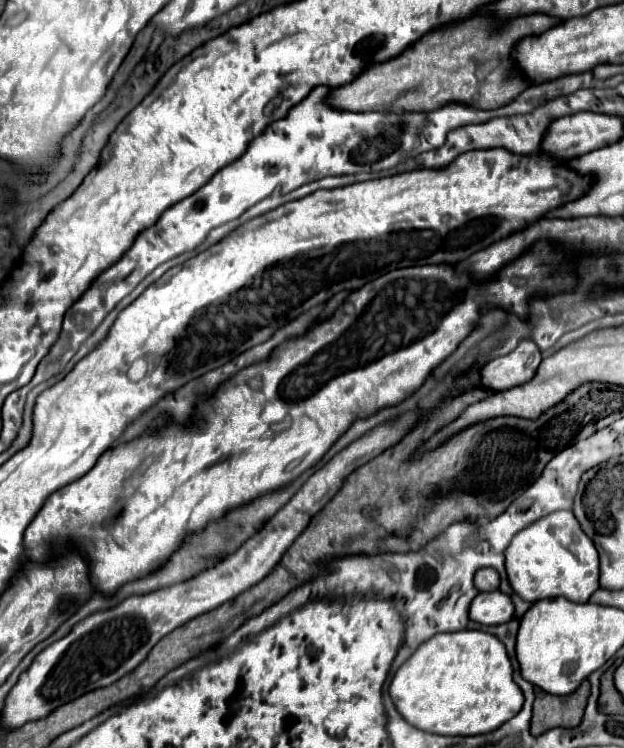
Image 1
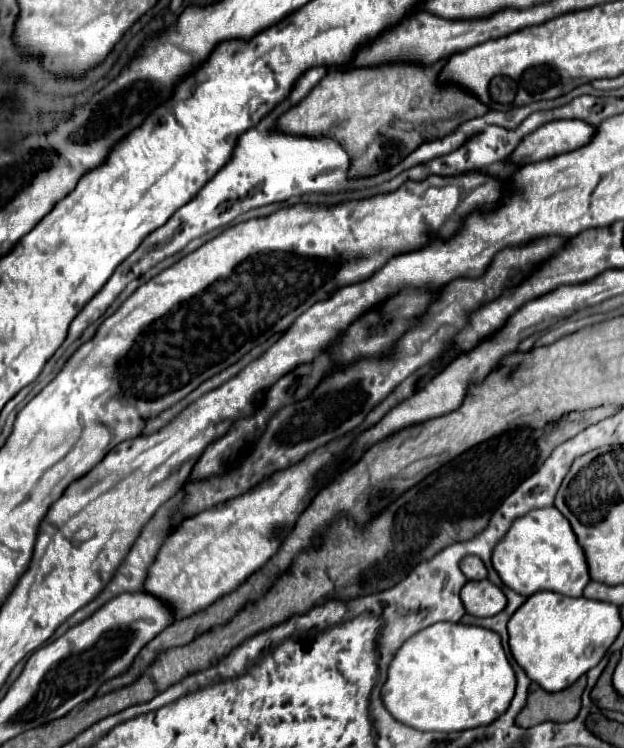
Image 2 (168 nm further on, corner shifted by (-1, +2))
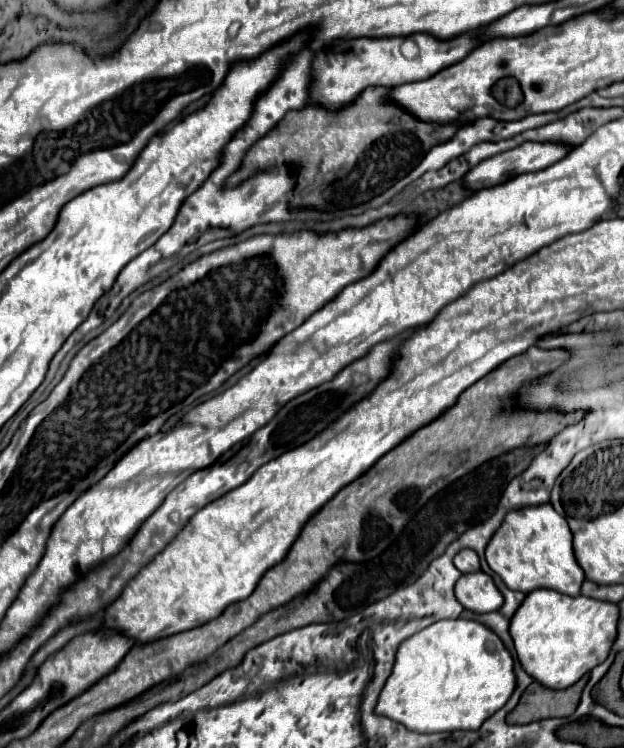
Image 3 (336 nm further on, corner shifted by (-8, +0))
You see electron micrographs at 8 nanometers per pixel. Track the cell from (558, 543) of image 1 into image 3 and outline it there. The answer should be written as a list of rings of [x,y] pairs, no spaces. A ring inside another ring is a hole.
[[[551,504],[523,506],[509,510],[501,526],[491,536],[485,558],[489,568],[501,576],[507,588],[529,594],[537,588],[551,588],[561,594],[577,596],[585,580],[581,566],[573,556],[571,530],[561,514],[553,510]]]

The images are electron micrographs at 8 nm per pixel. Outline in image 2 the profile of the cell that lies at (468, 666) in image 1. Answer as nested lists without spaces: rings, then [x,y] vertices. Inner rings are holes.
[[[438,622],[420,630],[398,650],[388,668],[382,702],[394,718],[416,730],[462,732],[488,726],[500,718],[508,710],[514,690],[514,670],[496,632],[480,626]]]

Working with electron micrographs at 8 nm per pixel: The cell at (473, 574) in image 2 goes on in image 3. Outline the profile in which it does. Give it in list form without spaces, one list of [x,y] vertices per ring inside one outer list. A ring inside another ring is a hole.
[[[469,548],[457,552],[455,558],[453,558],[453,564],[455,564],[457,570],[463,572],[463,574],[467,574],[467,572],[477,572],[477,570],[479,570],[479,558],[477,558],[477,554],[475,554],[473,550],[469,550]]]

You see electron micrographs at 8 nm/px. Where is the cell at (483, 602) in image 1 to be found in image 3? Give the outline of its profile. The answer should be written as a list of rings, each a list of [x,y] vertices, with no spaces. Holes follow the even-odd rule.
[[[485,572],[461,574],[455,582],[455,596],[459,604],[471,612],[495,612],[503,604],[503,596]]]

